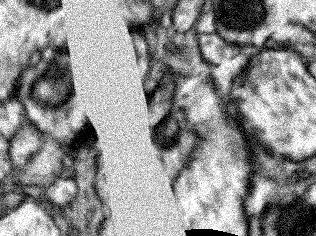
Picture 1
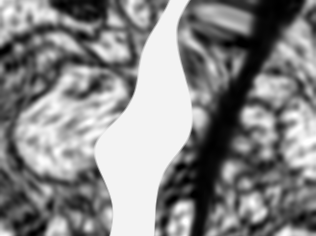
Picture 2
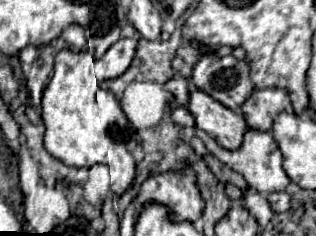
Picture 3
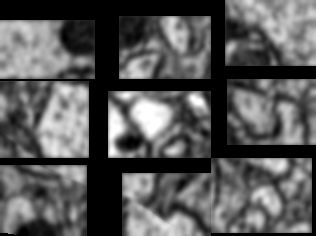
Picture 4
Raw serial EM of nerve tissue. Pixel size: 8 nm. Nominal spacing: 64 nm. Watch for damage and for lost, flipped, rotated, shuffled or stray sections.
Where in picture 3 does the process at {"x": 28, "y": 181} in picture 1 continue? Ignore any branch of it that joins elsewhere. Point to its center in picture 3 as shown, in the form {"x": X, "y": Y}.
{"x": 225, "y": 126}

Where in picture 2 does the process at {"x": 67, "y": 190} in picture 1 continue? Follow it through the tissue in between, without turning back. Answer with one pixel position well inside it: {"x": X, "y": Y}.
{"x": 251, "y": 208}

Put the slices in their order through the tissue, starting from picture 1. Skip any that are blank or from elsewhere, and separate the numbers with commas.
1, 2, 4, 3

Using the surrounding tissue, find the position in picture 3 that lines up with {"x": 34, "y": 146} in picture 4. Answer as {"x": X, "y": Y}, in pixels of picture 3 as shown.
{"x": 38, "y": 116}

